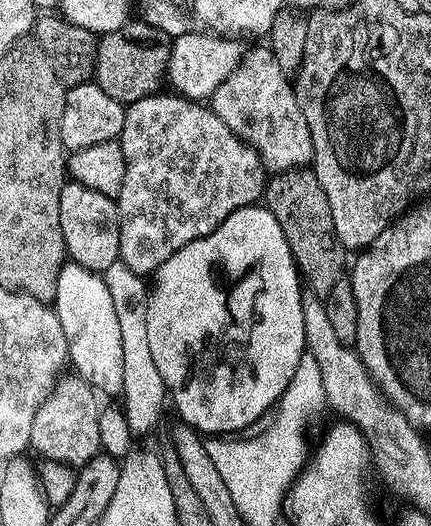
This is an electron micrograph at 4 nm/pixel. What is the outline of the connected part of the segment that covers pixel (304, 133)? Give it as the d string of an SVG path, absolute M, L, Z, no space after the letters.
M271 46L256 47L245 50L243 59L218 85L218 89L210 97L210 106L213 113L222 117L226 125L238 138L247 141L260 154L265 168L269 172L288 171L291 167L302 167L312 162L312 142L310 141L310 125L306 125L306 117L300 108L300 101L296 93L293 80L286 73L282 73L278 61L274 57Z

